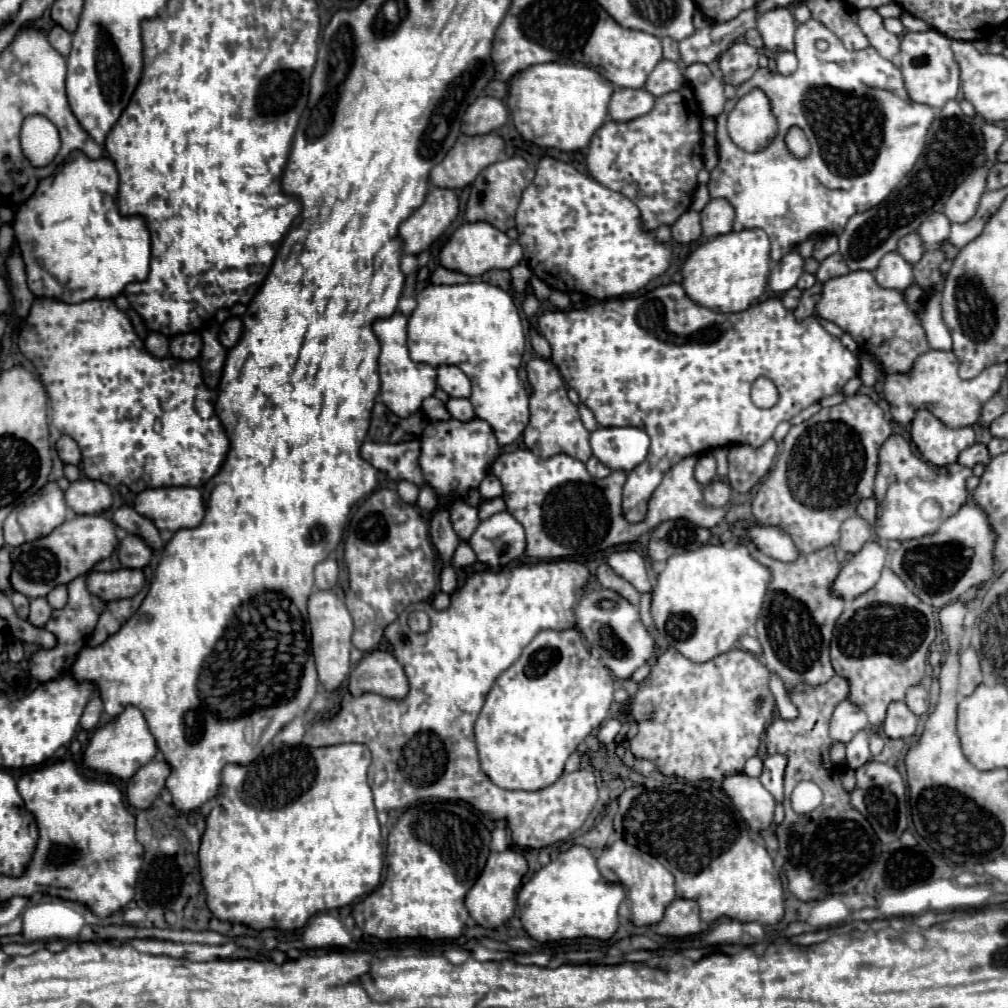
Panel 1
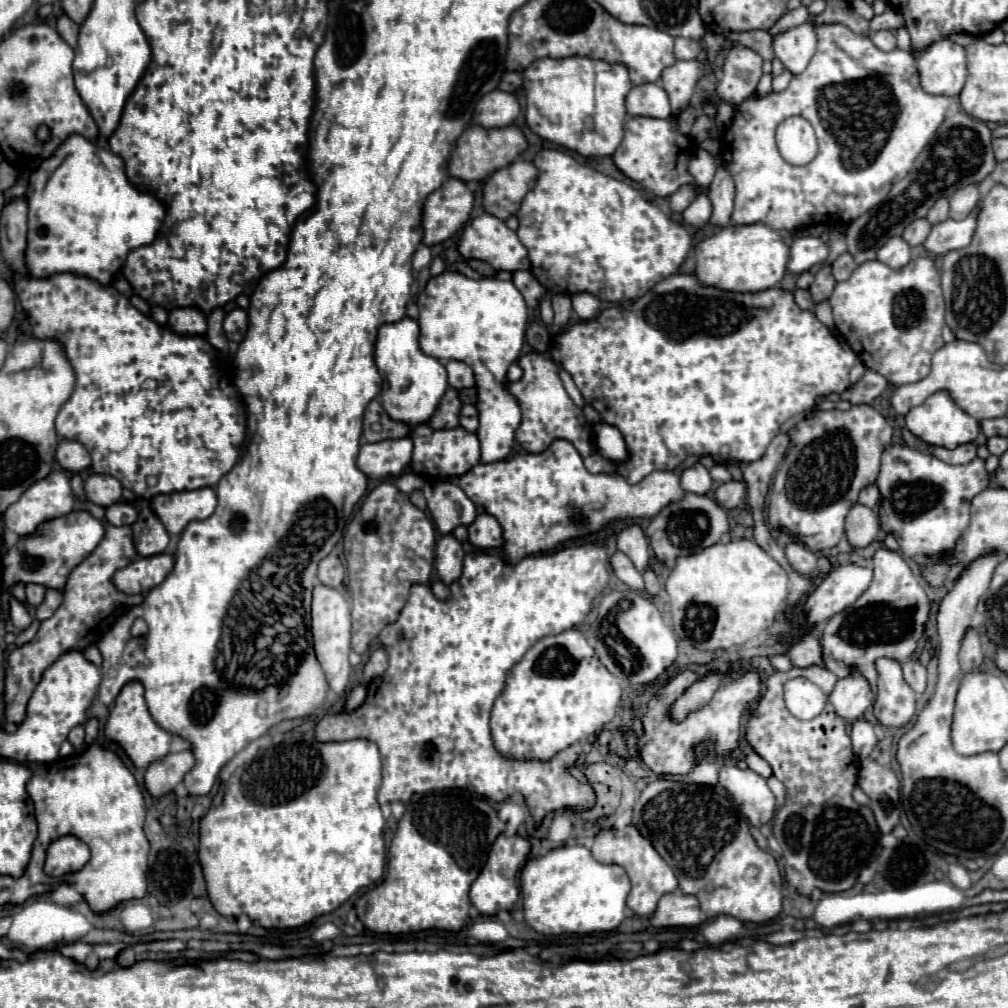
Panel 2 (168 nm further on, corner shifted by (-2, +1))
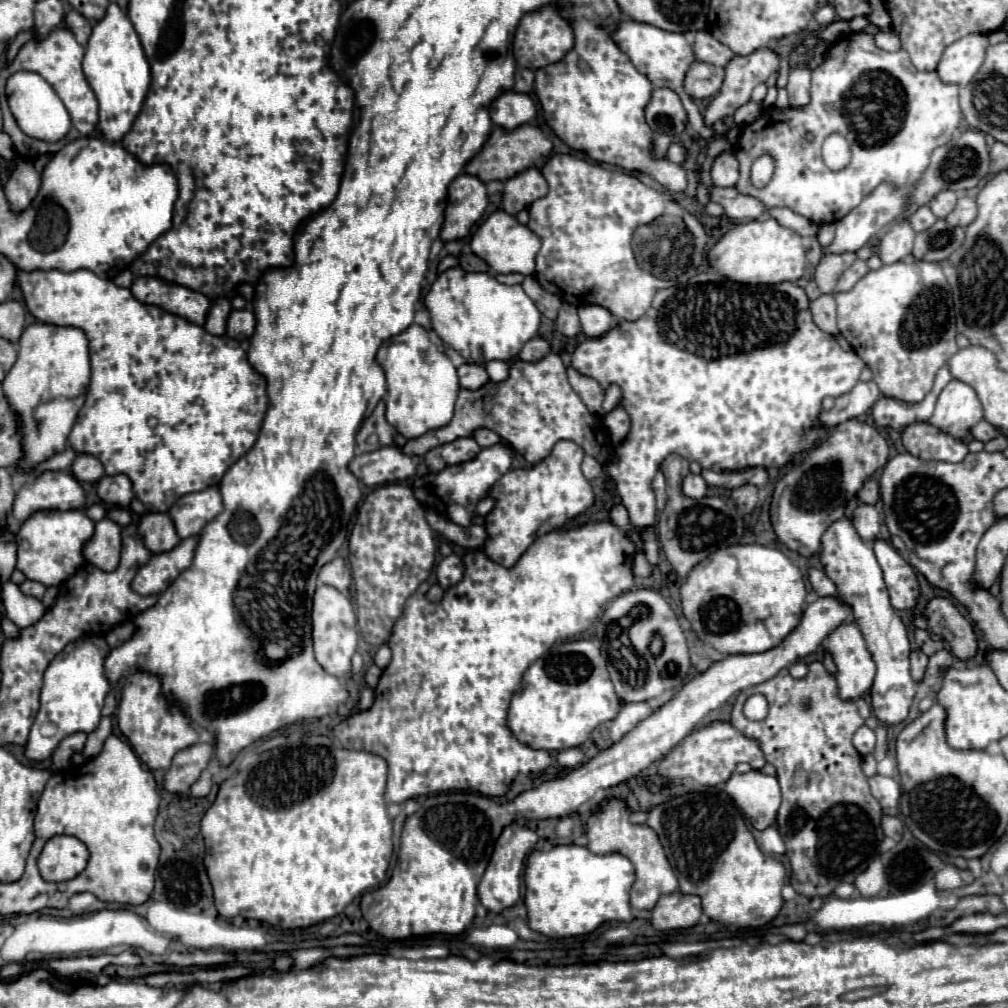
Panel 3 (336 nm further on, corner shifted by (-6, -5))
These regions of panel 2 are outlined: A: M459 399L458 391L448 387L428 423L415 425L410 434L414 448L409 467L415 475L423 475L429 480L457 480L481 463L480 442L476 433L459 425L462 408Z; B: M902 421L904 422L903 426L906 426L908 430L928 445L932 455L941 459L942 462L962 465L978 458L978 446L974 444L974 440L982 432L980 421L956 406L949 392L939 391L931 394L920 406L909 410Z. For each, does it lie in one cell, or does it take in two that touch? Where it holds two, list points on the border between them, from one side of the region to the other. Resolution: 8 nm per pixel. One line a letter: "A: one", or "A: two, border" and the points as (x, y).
A: two, border (428, 422), (434, 429), (458, 425)
B: two, border (973, 443), (962, 443), (952, 449), (936, 445), (929, 447)

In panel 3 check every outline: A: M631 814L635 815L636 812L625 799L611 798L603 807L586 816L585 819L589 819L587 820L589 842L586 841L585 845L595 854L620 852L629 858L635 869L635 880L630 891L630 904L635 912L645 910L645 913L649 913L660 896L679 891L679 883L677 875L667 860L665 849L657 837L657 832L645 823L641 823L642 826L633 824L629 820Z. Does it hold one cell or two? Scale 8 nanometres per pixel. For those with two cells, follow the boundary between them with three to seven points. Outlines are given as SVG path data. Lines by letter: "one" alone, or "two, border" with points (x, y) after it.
A: one

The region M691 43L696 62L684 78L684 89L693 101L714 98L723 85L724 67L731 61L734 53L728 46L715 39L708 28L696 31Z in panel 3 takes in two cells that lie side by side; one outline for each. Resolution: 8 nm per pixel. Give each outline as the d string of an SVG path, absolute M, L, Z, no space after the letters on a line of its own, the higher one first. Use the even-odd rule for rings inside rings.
M708 28L696 31L693 36L695 36L695 40L692 38L691 43L696 61L725 67L733 58L733 51L715 39Z
M696 61L684 78L685 92L693 101L700 101L699 98L709 101L718 94L724 77L724 67Z

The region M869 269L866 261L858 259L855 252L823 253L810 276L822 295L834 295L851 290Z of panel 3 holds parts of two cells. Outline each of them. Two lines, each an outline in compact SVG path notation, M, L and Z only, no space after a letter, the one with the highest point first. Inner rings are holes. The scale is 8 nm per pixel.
M855 252L842 253L823 253L819 264L810 276L814 279L817 286L824 294L835 293L835 286L839 277L857 261L858 257Z
M857 259L852 266L847 268L845 272L839 277L839 281L835 286L835 293L847 292L855 286L855 283L859 281L867 272L869 272L866 261Z

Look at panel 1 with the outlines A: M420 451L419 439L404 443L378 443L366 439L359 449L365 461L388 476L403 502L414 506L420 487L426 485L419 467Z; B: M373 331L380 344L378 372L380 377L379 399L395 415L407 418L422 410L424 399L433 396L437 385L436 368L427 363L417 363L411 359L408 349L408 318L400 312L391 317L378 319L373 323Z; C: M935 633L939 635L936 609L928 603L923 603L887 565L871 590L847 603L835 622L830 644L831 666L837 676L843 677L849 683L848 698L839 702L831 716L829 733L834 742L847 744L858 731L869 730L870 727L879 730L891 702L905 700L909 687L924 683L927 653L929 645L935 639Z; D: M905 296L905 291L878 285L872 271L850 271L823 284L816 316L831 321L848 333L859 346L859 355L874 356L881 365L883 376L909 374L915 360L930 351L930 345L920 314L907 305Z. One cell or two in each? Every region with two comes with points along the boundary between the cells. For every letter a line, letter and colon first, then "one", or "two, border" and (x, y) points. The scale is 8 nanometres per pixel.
A: two, border (394, 484), (398, 480), (406, 479), (413, 482), (419, 488)
B: one
C: two, border (848, 697), (866, 714), (867, 722), (870, 726)
D: one

